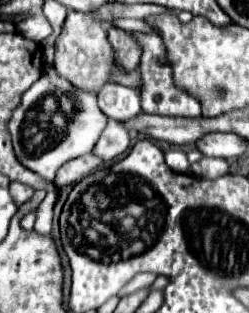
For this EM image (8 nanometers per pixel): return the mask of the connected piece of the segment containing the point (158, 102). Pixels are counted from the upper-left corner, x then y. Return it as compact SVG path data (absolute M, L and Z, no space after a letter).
M131 33L135 41L139 41L141 47L141 77L143 77L143 93L141 95L141 109L143 113L155 113L155 115L175 115L175 117L201 117L201 105L197 99L189 97L185 91L177 89L173 85L171 67L165 61L165 47L159 35L155 33Z

